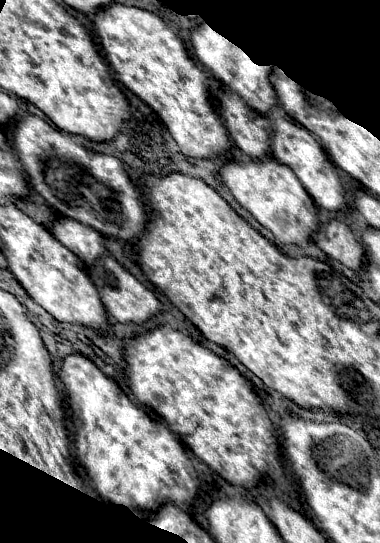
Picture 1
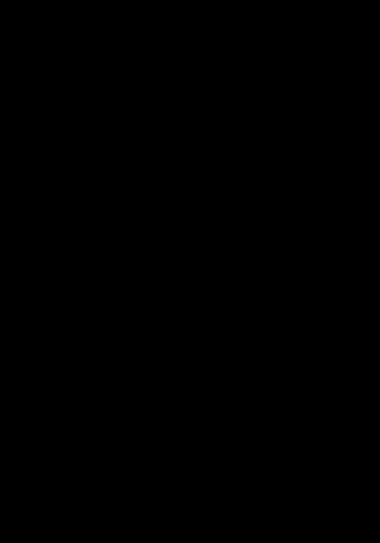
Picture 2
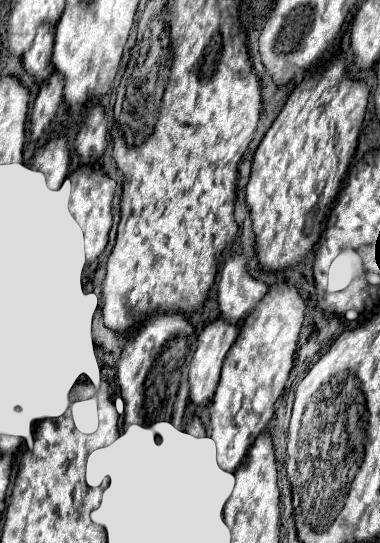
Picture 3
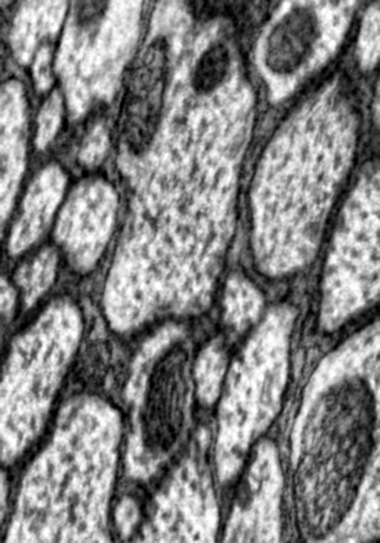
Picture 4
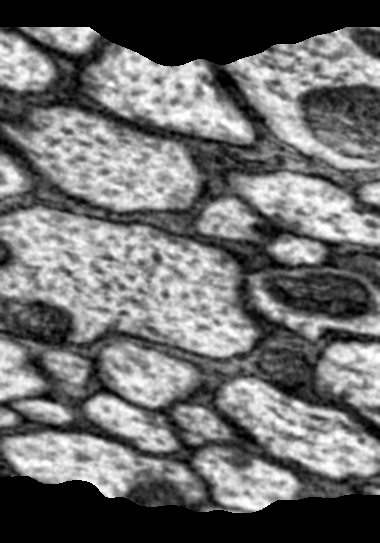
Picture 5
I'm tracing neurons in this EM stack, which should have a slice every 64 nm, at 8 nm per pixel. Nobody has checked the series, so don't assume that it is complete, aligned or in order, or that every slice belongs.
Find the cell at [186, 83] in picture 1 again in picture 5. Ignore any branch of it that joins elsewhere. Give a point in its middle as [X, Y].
[330, 441]

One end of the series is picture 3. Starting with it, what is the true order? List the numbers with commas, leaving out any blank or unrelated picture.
3, 4, 5, 1

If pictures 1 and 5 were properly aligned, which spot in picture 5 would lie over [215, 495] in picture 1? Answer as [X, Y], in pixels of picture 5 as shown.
[63, 86]

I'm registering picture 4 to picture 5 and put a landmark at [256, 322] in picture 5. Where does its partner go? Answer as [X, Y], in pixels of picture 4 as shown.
[139, 337]

